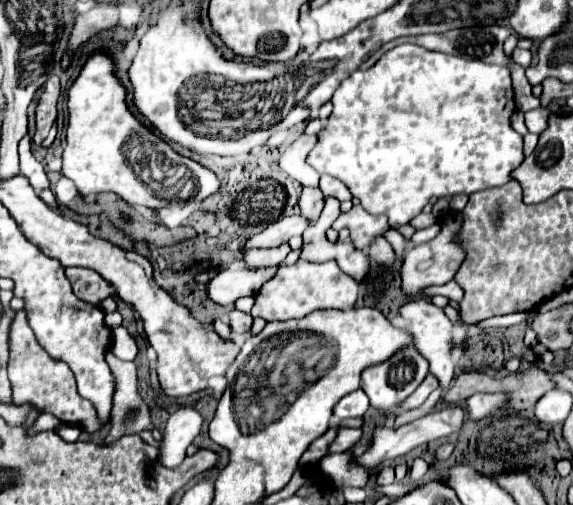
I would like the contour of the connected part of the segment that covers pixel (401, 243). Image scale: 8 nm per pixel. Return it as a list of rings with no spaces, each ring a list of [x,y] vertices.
[[[387,229],[385,233],[385,239],[393,245],[393,249],[395,249],[395,253],[399,255],[399,257],[403,257],[403,251],[405,251],[405,245],[407,245],[407,241],[397,233],[397,231],[393,231],[393,229]]]

